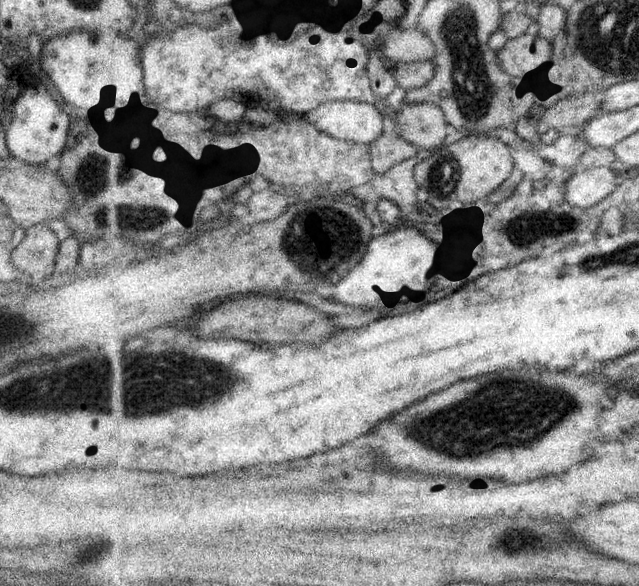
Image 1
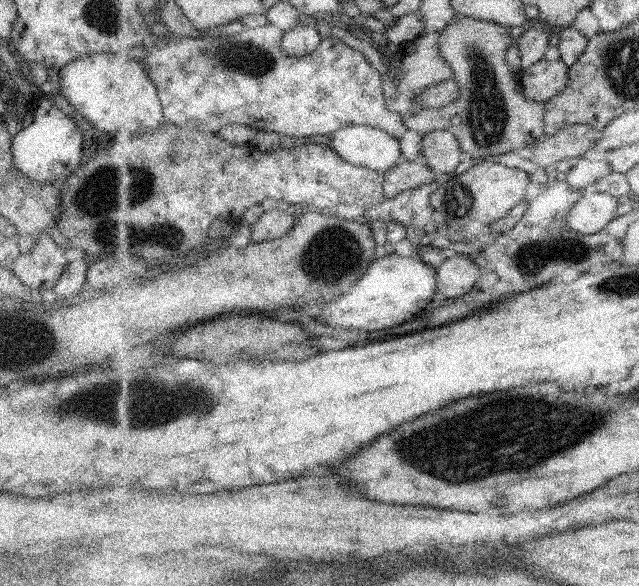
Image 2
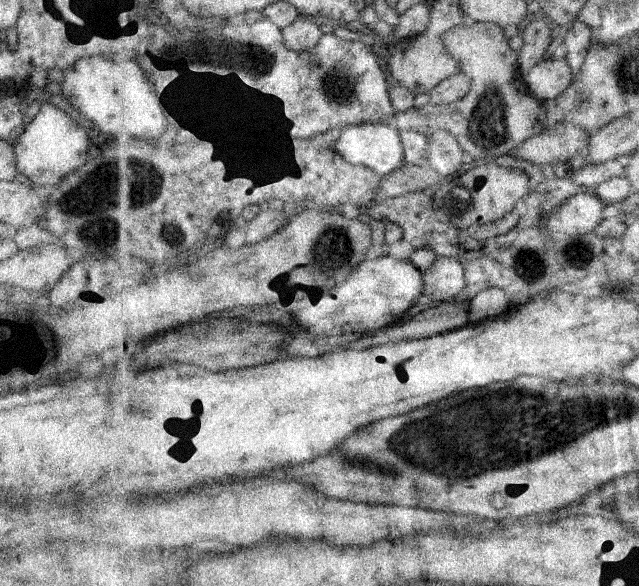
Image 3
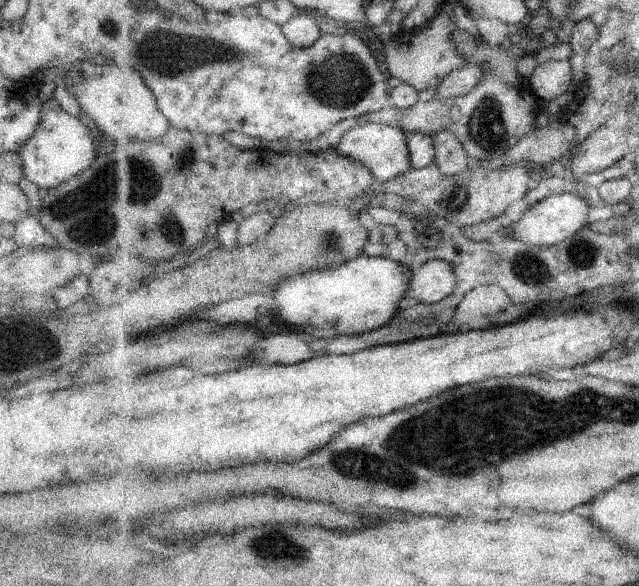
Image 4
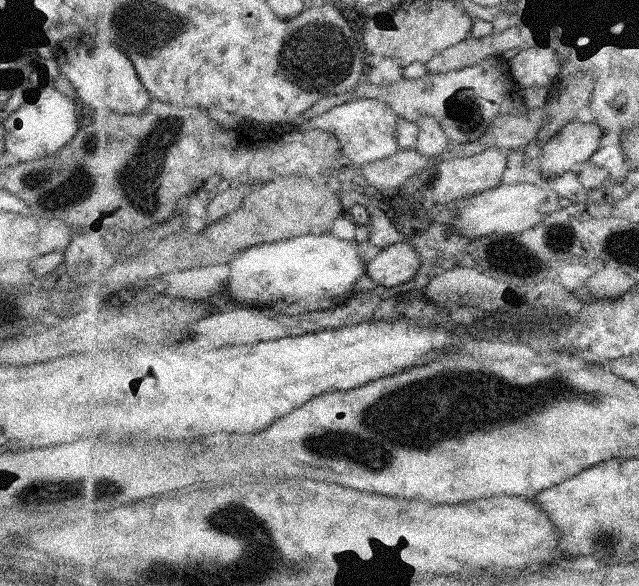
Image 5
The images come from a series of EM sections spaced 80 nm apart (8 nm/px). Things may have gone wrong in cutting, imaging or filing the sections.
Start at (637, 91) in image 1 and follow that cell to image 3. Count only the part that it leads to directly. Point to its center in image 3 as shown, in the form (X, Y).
(622, 137)

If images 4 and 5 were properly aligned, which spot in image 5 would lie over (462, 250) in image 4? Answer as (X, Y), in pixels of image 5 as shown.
(437, 232)

